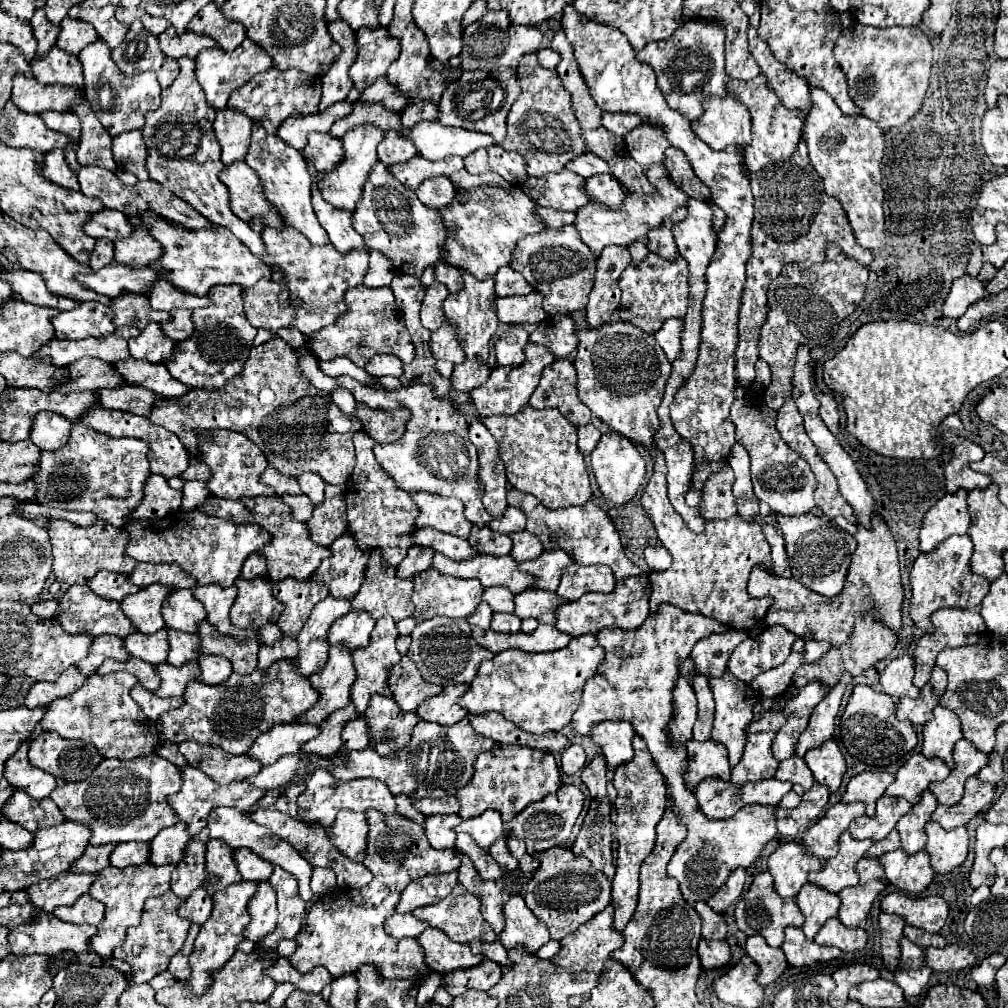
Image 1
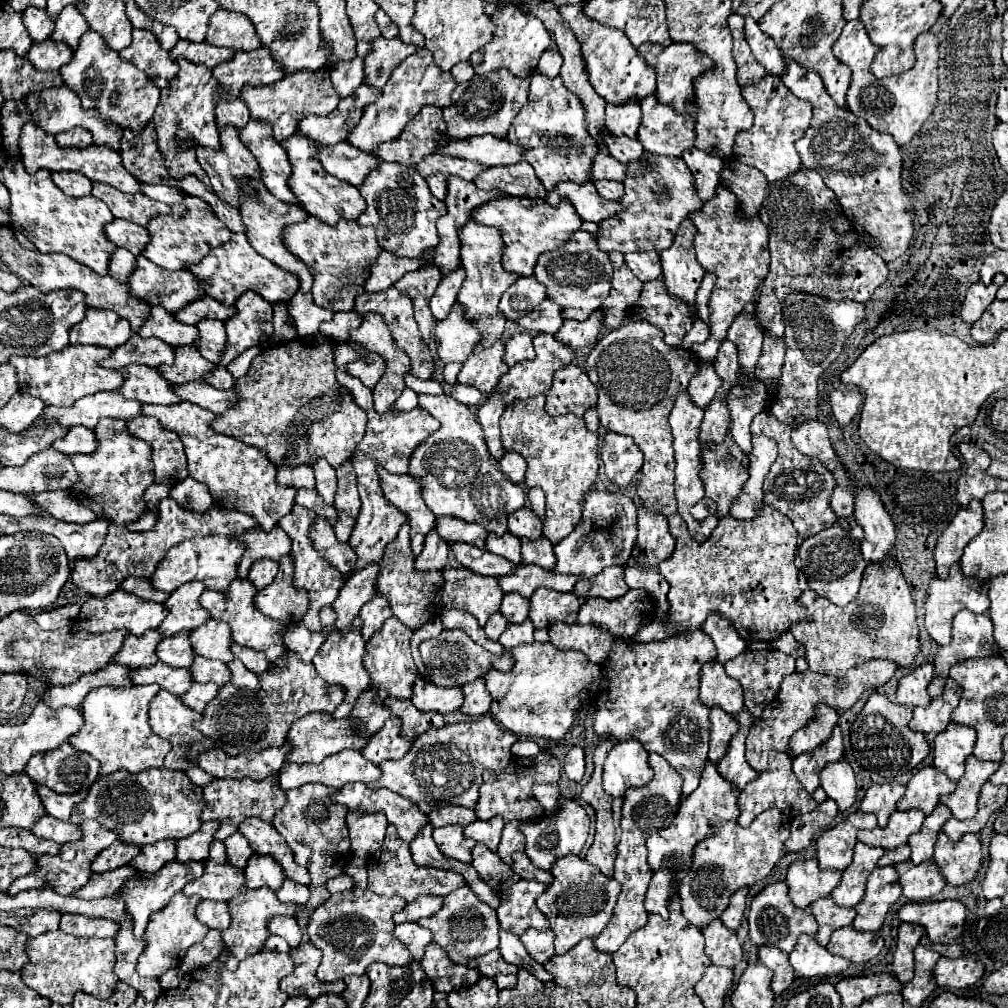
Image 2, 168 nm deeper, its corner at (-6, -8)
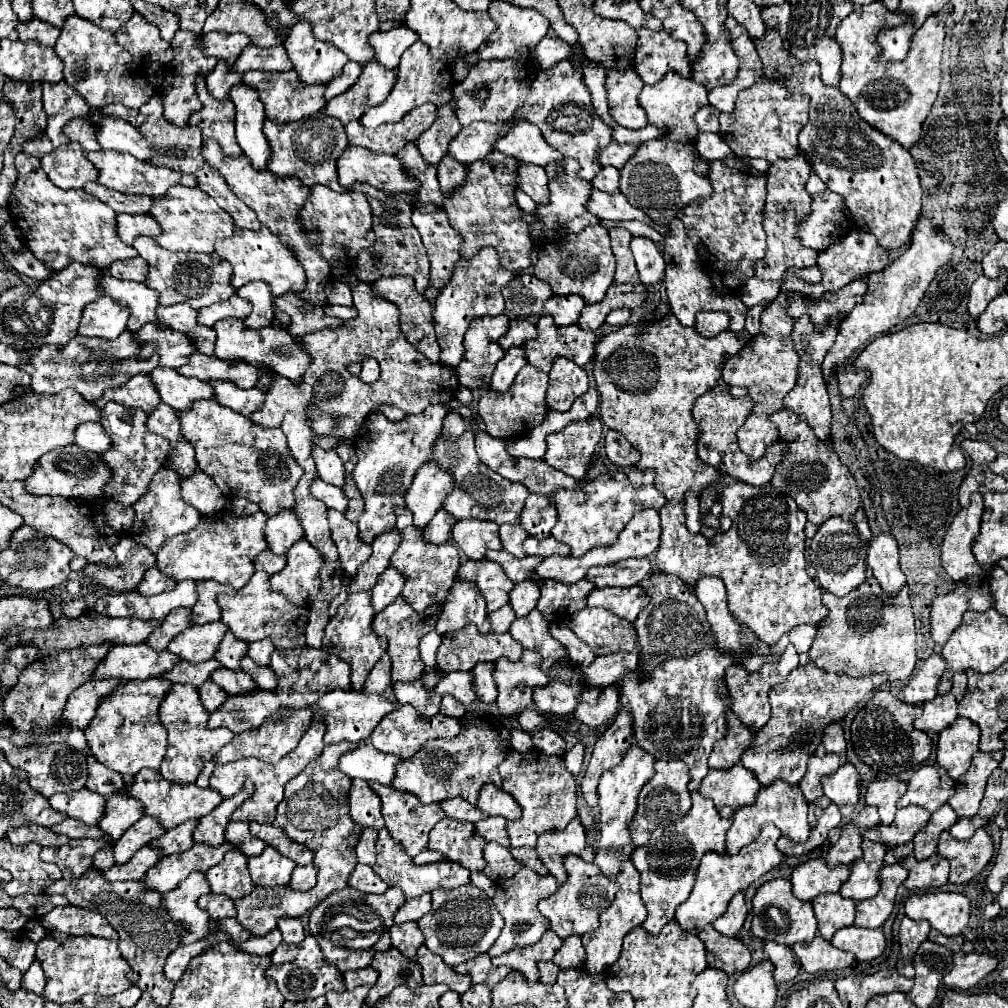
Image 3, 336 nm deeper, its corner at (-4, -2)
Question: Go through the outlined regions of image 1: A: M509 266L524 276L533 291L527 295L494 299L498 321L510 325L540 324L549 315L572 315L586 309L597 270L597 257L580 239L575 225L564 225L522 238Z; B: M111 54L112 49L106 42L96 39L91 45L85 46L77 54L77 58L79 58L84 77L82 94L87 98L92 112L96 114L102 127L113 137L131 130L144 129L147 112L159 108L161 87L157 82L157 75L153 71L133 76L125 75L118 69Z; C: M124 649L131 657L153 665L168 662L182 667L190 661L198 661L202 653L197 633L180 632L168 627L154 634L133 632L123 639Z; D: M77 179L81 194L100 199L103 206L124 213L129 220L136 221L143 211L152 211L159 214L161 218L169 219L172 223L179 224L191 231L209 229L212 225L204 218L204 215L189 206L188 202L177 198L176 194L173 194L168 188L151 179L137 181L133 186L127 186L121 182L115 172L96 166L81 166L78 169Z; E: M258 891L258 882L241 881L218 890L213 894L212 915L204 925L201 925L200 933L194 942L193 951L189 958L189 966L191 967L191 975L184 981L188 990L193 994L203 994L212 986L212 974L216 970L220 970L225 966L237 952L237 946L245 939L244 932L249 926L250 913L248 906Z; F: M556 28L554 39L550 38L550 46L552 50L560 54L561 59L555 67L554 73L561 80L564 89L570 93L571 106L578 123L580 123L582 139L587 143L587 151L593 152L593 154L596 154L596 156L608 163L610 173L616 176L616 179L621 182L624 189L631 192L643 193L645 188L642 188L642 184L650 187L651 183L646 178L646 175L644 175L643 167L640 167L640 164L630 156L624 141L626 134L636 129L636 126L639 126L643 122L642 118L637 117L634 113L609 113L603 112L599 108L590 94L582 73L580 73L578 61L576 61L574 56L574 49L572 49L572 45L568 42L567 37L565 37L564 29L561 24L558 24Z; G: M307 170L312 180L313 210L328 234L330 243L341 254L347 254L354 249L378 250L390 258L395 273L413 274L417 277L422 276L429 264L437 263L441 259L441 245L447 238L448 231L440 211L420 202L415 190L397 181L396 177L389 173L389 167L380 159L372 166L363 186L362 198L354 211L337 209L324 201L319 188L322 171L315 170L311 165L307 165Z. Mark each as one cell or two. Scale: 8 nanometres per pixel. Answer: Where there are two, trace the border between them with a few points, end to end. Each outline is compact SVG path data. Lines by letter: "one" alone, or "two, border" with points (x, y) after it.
A: two, border (533, 290), (536, 289), (542, 295), (542, 307), (549, 314)
B: one
C: two, border (169, 629), (167, 631), (167, 660)
D: one
E: one
F: two, border (603, 112), (600, 115), (602, 125), (616, 136), (623, 137)
G: two, border (353, 211), (350, 219), (351, 226), (361, 237), (367, 248)

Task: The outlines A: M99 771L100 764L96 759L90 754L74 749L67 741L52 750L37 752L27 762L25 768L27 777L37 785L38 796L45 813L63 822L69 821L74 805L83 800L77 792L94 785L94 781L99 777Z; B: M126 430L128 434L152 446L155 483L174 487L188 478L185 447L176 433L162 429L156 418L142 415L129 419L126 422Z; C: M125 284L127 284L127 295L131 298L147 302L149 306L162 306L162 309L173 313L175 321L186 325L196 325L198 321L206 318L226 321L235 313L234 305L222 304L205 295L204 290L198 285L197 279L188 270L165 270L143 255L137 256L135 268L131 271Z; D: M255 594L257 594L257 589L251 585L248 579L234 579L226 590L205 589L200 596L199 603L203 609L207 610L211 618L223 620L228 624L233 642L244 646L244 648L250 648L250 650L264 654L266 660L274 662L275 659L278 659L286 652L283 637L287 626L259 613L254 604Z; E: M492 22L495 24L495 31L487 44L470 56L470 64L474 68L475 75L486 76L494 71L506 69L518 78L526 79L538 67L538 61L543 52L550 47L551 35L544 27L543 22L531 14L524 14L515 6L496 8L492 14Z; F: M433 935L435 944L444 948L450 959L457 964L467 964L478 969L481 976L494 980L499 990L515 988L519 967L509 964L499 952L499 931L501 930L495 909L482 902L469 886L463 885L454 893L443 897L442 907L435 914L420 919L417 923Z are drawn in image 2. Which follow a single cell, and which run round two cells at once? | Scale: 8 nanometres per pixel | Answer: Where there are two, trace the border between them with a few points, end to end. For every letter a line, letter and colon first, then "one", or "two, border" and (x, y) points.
A: two, border (37, 785), (46, 785), (58, 793), (76, 793)
B: one
C: two, border (205, 295), (188, 301), (173, 313)
D: one
E: one
F: two, border (498, 949), (492, 949), (489, 952), (472, 957), (467, 963)

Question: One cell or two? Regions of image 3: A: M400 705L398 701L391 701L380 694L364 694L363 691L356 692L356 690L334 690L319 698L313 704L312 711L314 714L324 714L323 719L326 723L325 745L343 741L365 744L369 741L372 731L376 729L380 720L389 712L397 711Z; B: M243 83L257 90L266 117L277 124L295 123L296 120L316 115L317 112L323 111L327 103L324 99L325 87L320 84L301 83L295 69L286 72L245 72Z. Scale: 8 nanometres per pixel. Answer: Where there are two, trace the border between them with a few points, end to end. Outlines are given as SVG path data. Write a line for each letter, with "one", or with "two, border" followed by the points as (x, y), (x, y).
A: one
B: one

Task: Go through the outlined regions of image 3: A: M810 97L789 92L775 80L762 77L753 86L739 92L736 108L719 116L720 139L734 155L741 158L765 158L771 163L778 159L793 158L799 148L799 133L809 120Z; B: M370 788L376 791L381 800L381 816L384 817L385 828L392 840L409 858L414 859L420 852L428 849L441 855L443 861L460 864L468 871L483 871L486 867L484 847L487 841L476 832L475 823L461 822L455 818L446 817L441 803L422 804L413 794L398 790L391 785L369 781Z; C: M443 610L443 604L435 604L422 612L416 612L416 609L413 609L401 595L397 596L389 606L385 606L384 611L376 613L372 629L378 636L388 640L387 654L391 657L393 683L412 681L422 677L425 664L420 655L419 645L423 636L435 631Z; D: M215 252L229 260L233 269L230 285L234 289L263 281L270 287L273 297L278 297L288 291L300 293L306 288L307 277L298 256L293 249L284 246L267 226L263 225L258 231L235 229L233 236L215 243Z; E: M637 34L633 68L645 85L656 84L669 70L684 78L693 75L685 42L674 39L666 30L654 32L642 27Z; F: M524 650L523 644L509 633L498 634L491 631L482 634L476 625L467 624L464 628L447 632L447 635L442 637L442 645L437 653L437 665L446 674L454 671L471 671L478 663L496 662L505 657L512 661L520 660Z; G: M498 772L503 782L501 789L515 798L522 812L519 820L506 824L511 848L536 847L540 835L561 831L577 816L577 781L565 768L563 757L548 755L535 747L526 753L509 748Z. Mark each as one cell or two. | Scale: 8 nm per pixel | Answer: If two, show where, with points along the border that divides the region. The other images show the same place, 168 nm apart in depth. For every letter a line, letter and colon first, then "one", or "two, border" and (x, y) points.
A: one
B: two, border (445, 817), (440, 819), (429, 831), (426, 848)
C: one
D: one
E: one
F: one
G: one

